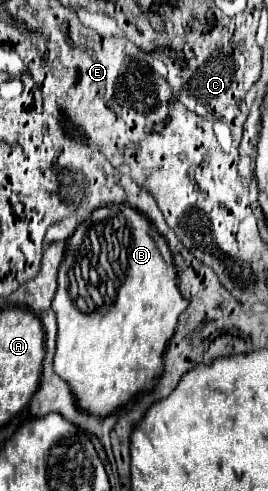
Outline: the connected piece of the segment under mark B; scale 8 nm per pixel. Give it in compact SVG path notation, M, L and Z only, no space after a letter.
M126 203L104 205L96 211L92 211L92 215L88 219L84 219L76 227L74 235L66 241L64 259L62 259L62 265L58 271L58 289L56 289L54 303L52 303L52 309L56 313L56 321L58 321L58 345L56 345L56 355L54 355L54 371L56 371L56 375L60 375L60 379L64 379L70 385L70 389L78 401L78 407L82 411L88 411L90 415L104 417L104 415L114 413L118 407L126 405L126 401L132 399L138 391L152 389L154 379L162 373L160 371L162 369L162 353L164 353L168 341L172 339L178 319L186 311L186 307L188 307L188 301L180 295L180 291L176 287L176 267L174 267L172 253L168 249L168 243L162 235L158 235L156 227L150 223L150 219Z

